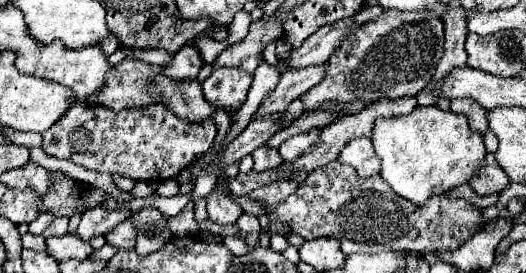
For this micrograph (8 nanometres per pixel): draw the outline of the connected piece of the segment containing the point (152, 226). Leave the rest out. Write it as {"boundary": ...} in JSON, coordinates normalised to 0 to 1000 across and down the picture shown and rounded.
{"boundary":[[[272,758],[245,795],[260,839],[260,897],[257,919],[264,934],[287,934],[302,919],[329,861],[317,832],[321,795],[295,758]]]}

